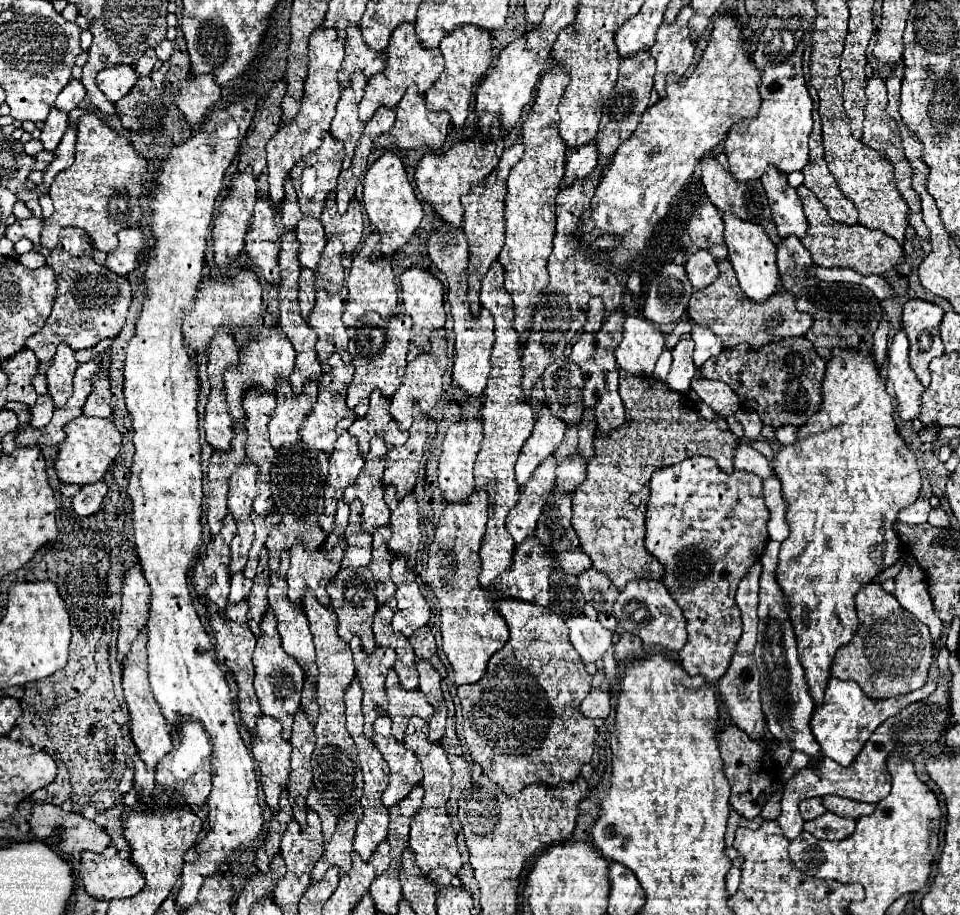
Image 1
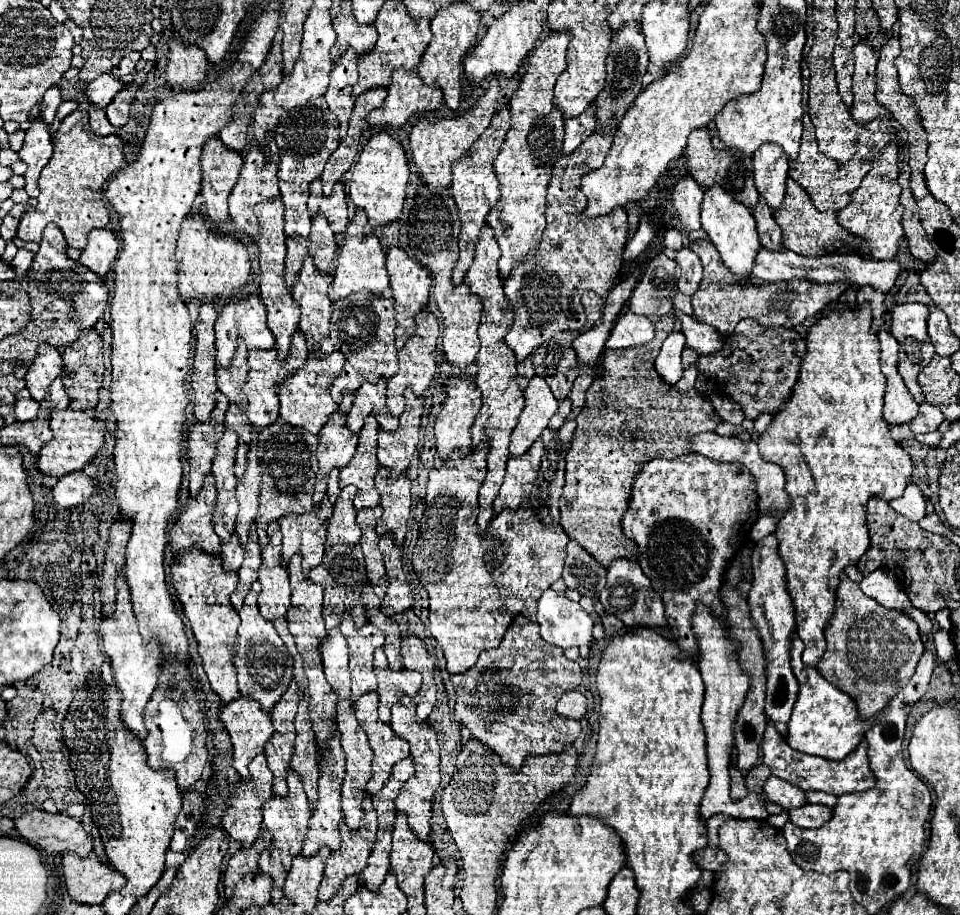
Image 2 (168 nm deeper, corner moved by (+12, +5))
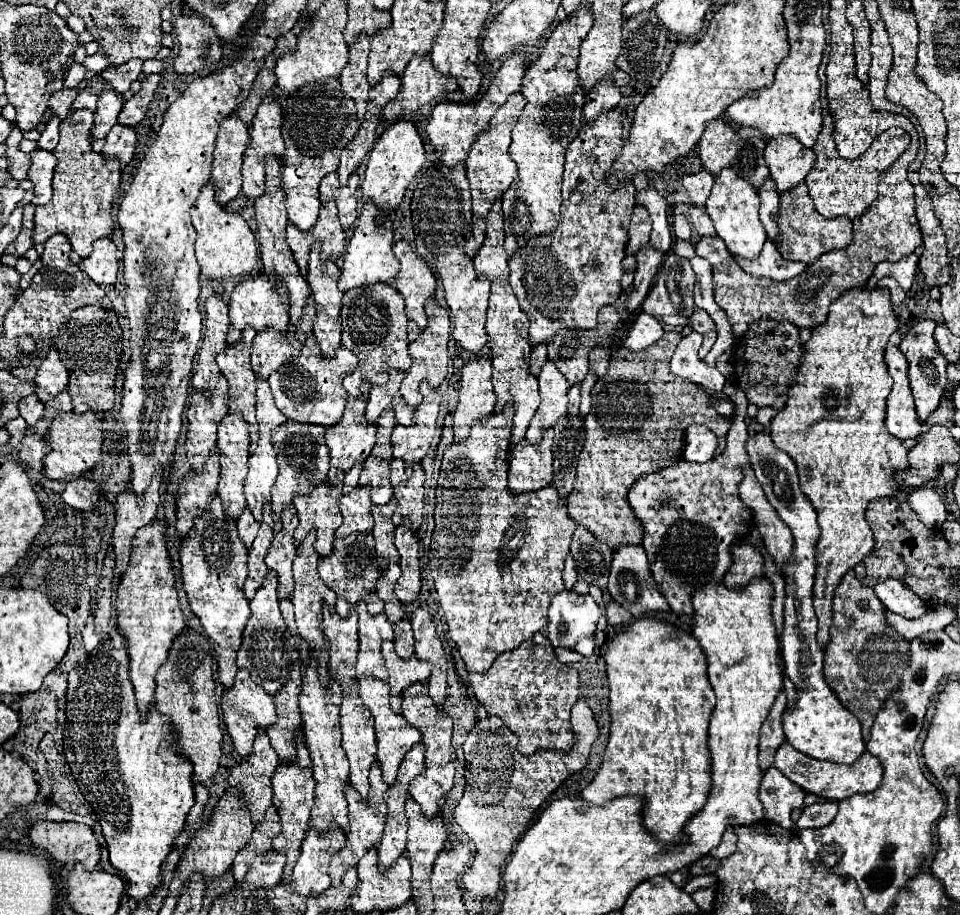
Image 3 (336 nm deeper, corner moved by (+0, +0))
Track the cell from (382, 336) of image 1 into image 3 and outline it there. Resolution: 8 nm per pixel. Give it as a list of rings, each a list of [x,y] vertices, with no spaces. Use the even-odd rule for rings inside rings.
[[[374,284],[374,288],[354,288],[354,292],[346,292],[342,298],[342,346],[352,350],[358,356],[358,368],[344,378],[344,388],[348,394],[356,394],[358,386],[362,382],[370,382],[372,386],[382,386],[388,380],[388,370],[410,370],[410,356],[408,356],[408,338],[406,338],[406,310],[404,310],[404,298],[398,290],[394,290],[388,284]]]

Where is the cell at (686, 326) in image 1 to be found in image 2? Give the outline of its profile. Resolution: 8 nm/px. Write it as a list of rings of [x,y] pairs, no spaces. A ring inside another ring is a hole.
[[[664,317],[656,323],[656,335],[650,343],[632,349],[606,349],[602,353],[602,369],[594,377],[592,385],[586,391],[586,403],[576,417],[576,431],[566,455],[566,483],[560,497],[560,523],[566,535],[586,547],[604,567],[608,567],[614,559],[636,559],[638,547],[630,541],[620,525],[624,511],[628,509],[628,499],[632,493],[634,475],[656,457],[676,459],[680,455],[690,453],[688,441],[702,431],[714,431],[720,423],[720,417],[714,413],[710,399],[702,395],[700,389],[678,391],[676,385],[664,383],[656,369],[654,361],[664,339],[672,333],[674,317]]]

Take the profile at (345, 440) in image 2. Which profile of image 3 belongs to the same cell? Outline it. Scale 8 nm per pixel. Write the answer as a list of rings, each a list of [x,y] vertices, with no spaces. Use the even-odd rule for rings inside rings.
[[[364,384],[360,388],[360,396],[350,396],[348,404],[346,404],[346,412],[342,416],[342,420],[330,428],[326,428],[326,446],[330,450],[330,474],[336,474],[338,470],[342,470],[344,474],[350,472],[350,468],[354,464],[362,464],[376,442],[376,428],[374,424],[366,422],[364,418],[364,406],[368,400],[368,392],[370,392],[370,384]]]

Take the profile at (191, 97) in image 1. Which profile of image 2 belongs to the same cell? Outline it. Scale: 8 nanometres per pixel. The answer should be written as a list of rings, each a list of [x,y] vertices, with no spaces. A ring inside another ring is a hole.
[[[180,37],[168,39],[170,57],[166,65],[166,79],[170,87],[184,87],[184,89],[196,89],[200,87],[200,81],[206,75],[208,59],[206,53],[202,53],[196,45],[186,45]]]

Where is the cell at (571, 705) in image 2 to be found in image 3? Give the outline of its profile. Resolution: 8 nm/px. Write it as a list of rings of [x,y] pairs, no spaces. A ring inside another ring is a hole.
[[[578,700],[572,706],[570,722],[572,732],[576,734],[576,744],[568,754],[538,750],[534,752],[534,756],[522,756],[516,750],[516,736],[508,728],[502,728],[502,720],[498,720],[496,716],[482,716],[470,730],[462,746],[466,756],[466,788],[462,800],[454,810],[454,818],[474,842],[476,850],[472,864],[462,878],[466,890],[472,896],[496,898],[502,866],[508,862],[514,846],[526,832],[538,808],[568,776],[588,764],[590,746],[598,736],[598,724],[584,700]]]

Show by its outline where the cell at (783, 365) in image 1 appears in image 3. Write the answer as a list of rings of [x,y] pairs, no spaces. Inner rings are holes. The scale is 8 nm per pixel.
[[[762,318],[746,330],[746,356],[740,356],[736,366],[736,384],[742,384],[746,390],[746,398],[754,406],[770,406],[774,410],[782,410],[786,406],[786,392],[790,390],[790,382],[800,368],[800,360],[804,356],[804,344],[800,342],[800,330],[790,322],[776,322]]]

